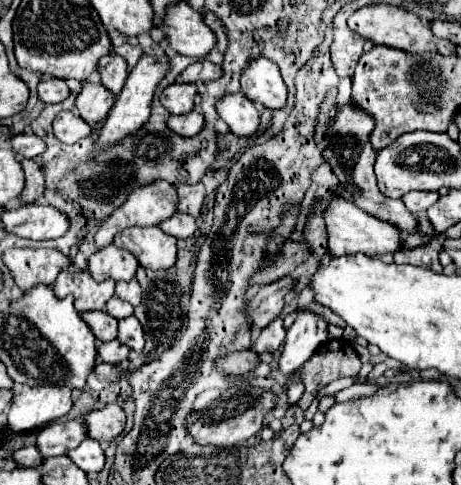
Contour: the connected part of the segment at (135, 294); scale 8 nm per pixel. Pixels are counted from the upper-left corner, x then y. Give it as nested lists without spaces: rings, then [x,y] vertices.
[[[137,279],[131,281],[117,281],[115,285],[115,295],[129,301],[133,307],[137,307],[141,303],[141,287],[137,283]]]

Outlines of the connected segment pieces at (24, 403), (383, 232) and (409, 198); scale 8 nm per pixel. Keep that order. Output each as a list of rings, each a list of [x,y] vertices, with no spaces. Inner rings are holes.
[[[57,385],[19,387],[9,407],[9,427],[17,433],[39,429],[69,413],[71,389]]]
[[[333,195],[327,209],[325,209],[325,225],[329,233],[329,249],[331,257],[341,257],[341,255],[353,255],[353,253],[363,253],[367,257],[381,257],[387,253],[395,253],[401,247],[399,241],[399,231],[391,227],[391,223],[379,223],[373,215],[367,215],[359,207],[355,207],[351,201],[345,197]]]
[[[411,191],[403,195],[401,201],[411,213],[419,213],[419,211],[427,211],[439,197],[440,194],[437,191]]]

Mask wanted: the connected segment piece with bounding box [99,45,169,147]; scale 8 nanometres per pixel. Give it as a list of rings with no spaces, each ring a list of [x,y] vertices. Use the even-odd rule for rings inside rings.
[[[155,45],[149,53],[145,53],[141,57],[141,61],[137,63],[137,67],[131,71],[131,75],[127,77],[125,81],[125,87],[121,91],[121,95],[117,97],[109,117],[105,119],[103,123],[103,129],[101,129],[101,137],[99,137],[99,145],[101,147],[109,147],[111,143],[123,139],[125,135],[131,135],[135,133],[145,121],[147,121],[147,115],[151,111],[151,101],[153,101],[153,93],[155,93],[155,87],[157,83],[163,79],[163,75],[167,73],[169,69],[169,59],[167,55],[163,53],[163,49],[159,45]]]

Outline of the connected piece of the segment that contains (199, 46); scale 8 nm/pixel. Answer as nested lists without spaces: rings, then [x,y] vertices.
[[[187,1],[171,3],[165,11],[163,25],[167,25],[165,37],[177,53],[201,59],[215,45],[213,31],[203,23],[201,13]]]

